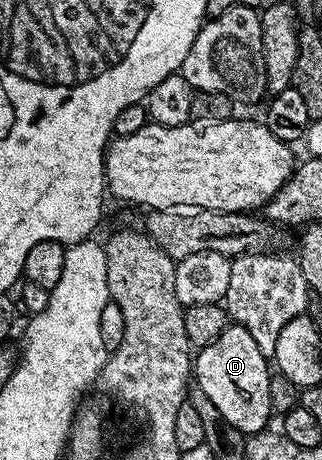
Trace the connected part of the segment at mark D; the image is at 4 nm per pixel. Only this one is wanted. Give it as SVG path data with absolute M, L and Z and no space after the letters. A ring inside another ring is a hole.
M230 323L208 346L197 349L192 360L192 376L196 386L208 394L208 398L220 410L220 414L236 430L244 434L263 431L272 419L268 386L272 375L268 357L260 354L260 346L244 330L244 326ZM267 364L267 365L266 365Z

